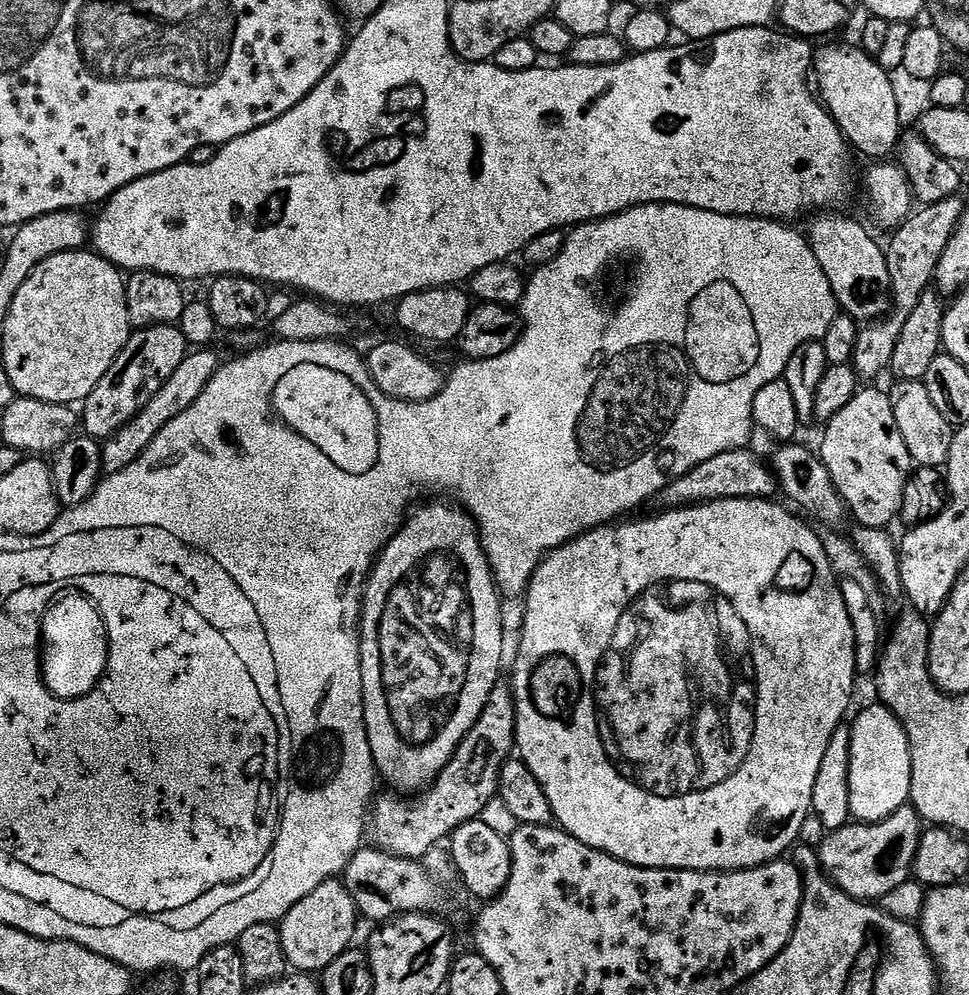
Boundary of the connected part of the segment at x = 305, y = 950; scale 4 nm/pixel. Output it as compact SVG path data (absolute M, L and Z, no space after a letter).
M339 879L322 882L318 890L310 890L294 910L279 921L282 950L287 967L300 974L320 974L342 953L353 947L358 913L356 903L348 888Z

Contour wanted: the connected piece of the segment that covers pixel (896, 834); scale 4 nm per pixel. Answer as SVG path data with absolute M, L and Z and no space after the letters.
M911 806L900 808L890 818L877 824L849 822L845 828L828 833L818 849L818 863L829 880L854 900L861 902L880 902L890 890L902 886L907 880L913 879L912 867L918 854L920 839L926 831L925 821L920 819L916 809Z

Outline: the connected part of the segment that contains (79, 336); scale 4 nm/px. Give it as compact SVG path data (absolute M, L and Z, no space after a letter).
M77 250L54 254L50 258L46 258L46 262L42 262L28 275L26 282L22 282L18 294L12 299L10 314L2 326L2 332L4 332L4 356L2 356L2 362L6 366L6 374L10 378L12 389L21 397L29 400L76 406L92 393L94 386L98 386L98 382L102 382L106 370L110 370L114 358L118 358L118 354L124 349L128 339L132 337L133 331L130 314L126 306L126 276L121 269L95 250Z

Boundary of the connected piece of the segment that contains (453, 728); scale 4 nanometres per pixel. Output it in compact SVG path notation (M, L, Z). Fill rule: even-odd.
M447 503L417 507L397 528L368 573L360 610L360 665L366 734L377 773L383 779L385 776L393 784L389 785L400 794L419 793L436 779L456 753L462 738L474 722L478 722L490 698L490 690L502 680L502 596L496 587L488 556L480 545L476 521L463 507Z

